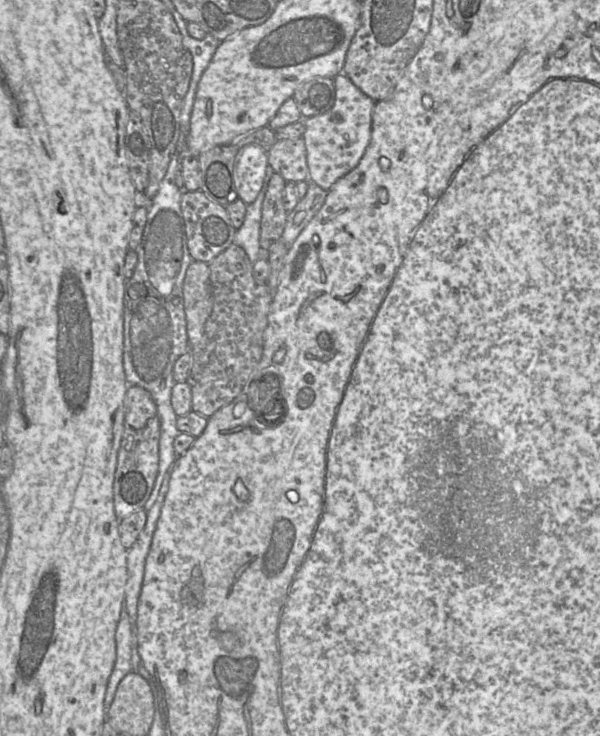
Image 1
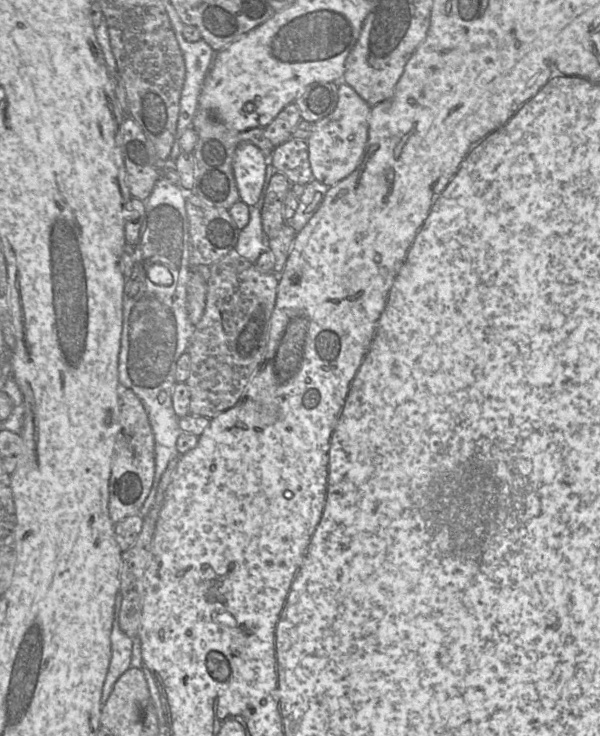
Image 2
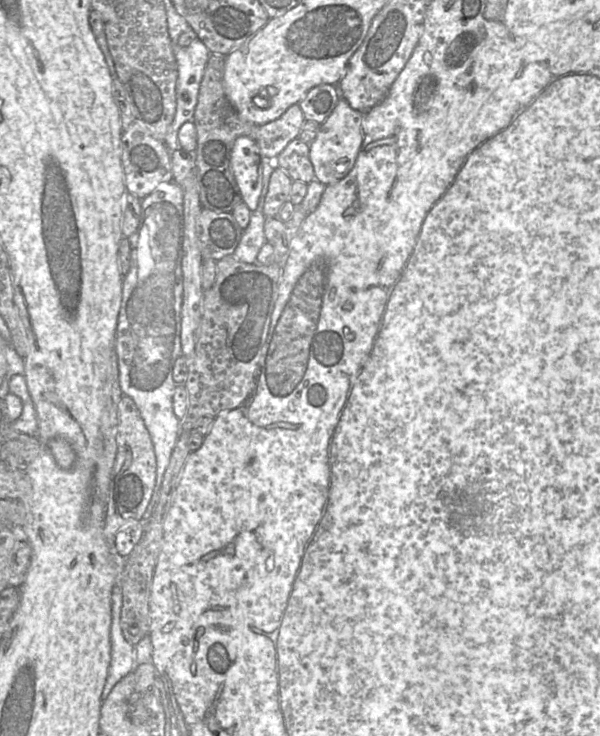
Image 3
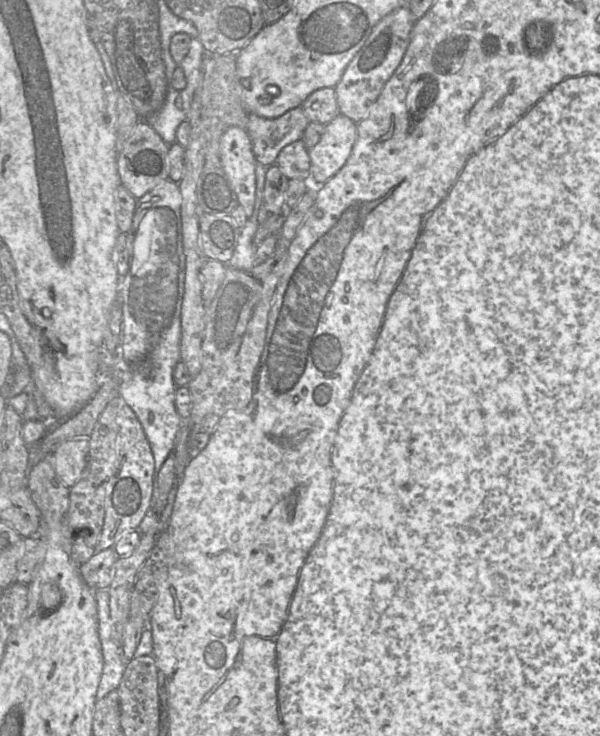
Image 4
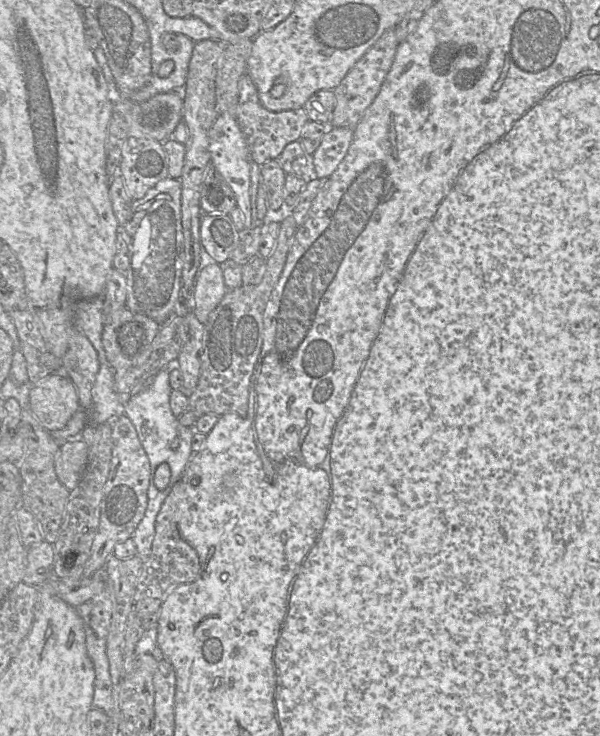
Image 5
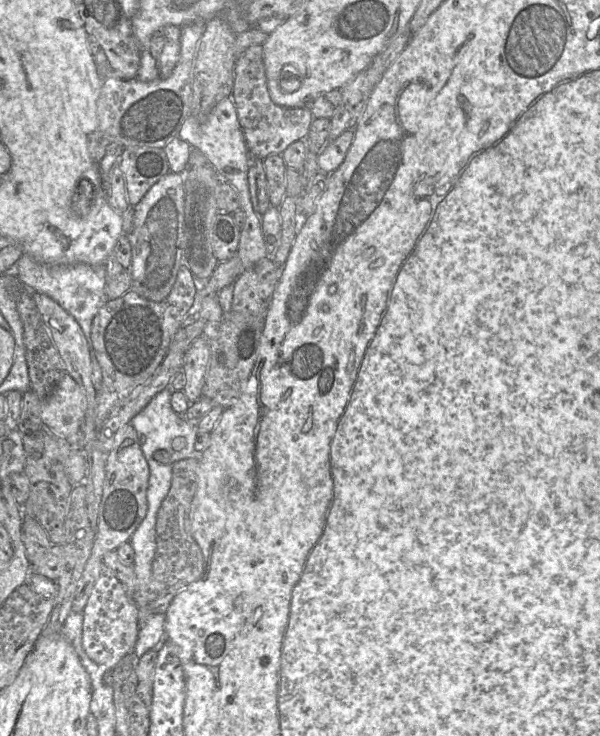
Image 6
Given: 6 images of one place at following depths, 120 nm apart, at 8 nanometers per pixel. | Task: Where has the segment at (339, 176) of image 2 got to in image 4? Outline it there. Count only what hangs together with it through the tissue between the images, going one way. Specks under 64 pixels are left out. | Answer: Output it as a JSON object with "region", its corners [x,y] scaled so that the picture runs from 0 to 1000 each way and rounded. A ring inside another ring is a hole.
{"region":[[[563,154],[540,173],[533,192],[515,204],[518,249],[540,250],[575,224],[592,198],[597,170]]]}

